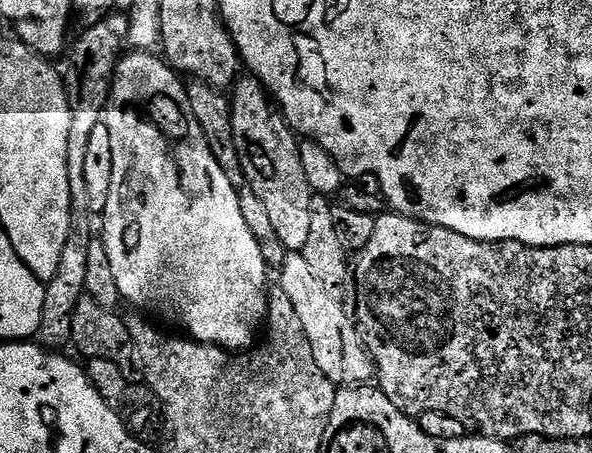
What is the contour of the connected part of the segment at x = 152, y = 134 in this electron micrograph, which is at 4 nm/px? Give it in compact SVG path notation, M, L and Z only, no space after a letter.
M128 51L119 61L115 71L111 101L107 103L105 113L105 123L109 130L109 142L113 142L113 183L109 185L109 202L105 202L105 210L101 214L101 220L103 220L101 239L105 246L105 254L109 254L109 262L113 265L113 275L117 278L120 297L124 301L128 300L129 303L136 304L139 308L152 308L153 311L160 312L171 320L180 320L184 328L182 331L190 339L200 340L203 344L216 344L218 348L228 350L250 349L256 343L267 318L269 265L267 259L261 254L261 246L257 246L257 238L253 238L253 230L249 230L248 224L245 223L245 214L241 214L239 188L233 182L229 182L225 170L211 152L209 142L193 114L187 84L181 79L180 73L176 72L162 55L154 51Z

